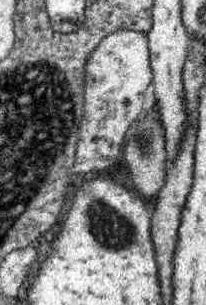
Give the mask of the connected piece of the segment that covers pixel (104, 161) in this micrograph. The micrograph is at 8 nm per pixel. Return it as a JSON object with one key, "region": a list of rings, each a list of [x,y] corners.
{"region":[[[133,30],[110,33],[90,54],[84,84],[84,116],[81,120],[75,162],[71,172],[84,175],[108,169],[122,155],[124,140],[132,123],[138,120],[146,102],[146,88],[153,72],[147,35]]]}

